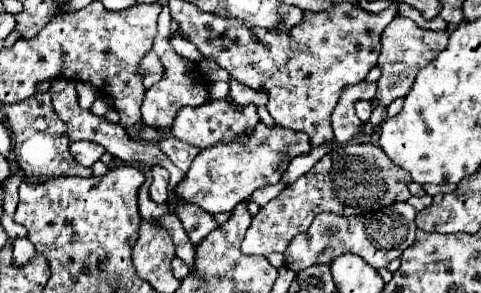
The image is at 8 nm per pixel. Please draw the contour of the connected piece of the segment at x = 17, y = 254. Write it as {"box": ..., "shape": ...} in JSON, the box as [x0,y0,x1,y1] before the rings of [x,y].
{"box":[12,238,36,264],"shape":[[[18,238],[12,244],[12,248],[14,248],[14,264],[24,264],[36,252],[34,244],[30,244],[28,238]]]}

